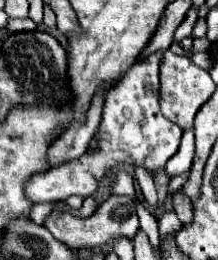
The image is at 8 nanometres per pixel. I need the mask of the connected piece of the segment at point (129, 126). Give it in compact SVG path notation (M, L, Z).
M153 53L143 61L143 65L133 65L127 73L111 87L107 93L107 105L103 109L103 119L99 125L99 147L93 155L83 155L79 161L71 161L67 169L49 169L43 173L35 173L25 183L25 195L31 203L57 203L65 201L71 195L91 195L101 175L115 167L117 163L143 165L151 173L163 169L165 163L177 153L181 141L181 127L169 121L159 107L159 85L157 85L157 69L163 53Z

